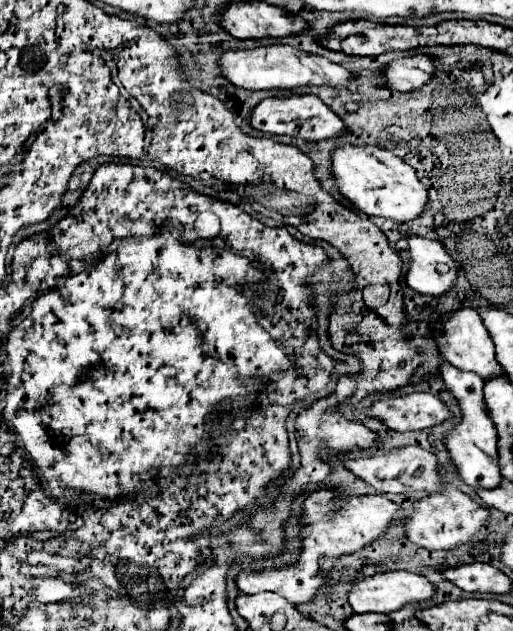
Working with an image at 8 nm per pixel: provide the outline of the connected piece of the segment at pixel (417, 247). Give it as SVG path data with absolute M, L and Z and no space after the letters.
M410 237L408 249L412 265L406 275L406 283L422 295L440 297L454 287L458 277L458 265L440 241L424 237Z

